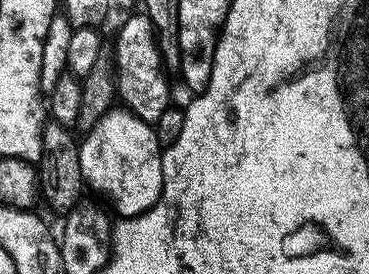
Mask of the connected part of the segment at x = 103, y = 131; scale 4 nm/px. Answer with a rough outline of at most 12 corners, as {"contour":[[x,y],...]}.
{"contour":[[107,111],[80,139],[84,185],[121,218],[161,198],[150,123]]}

